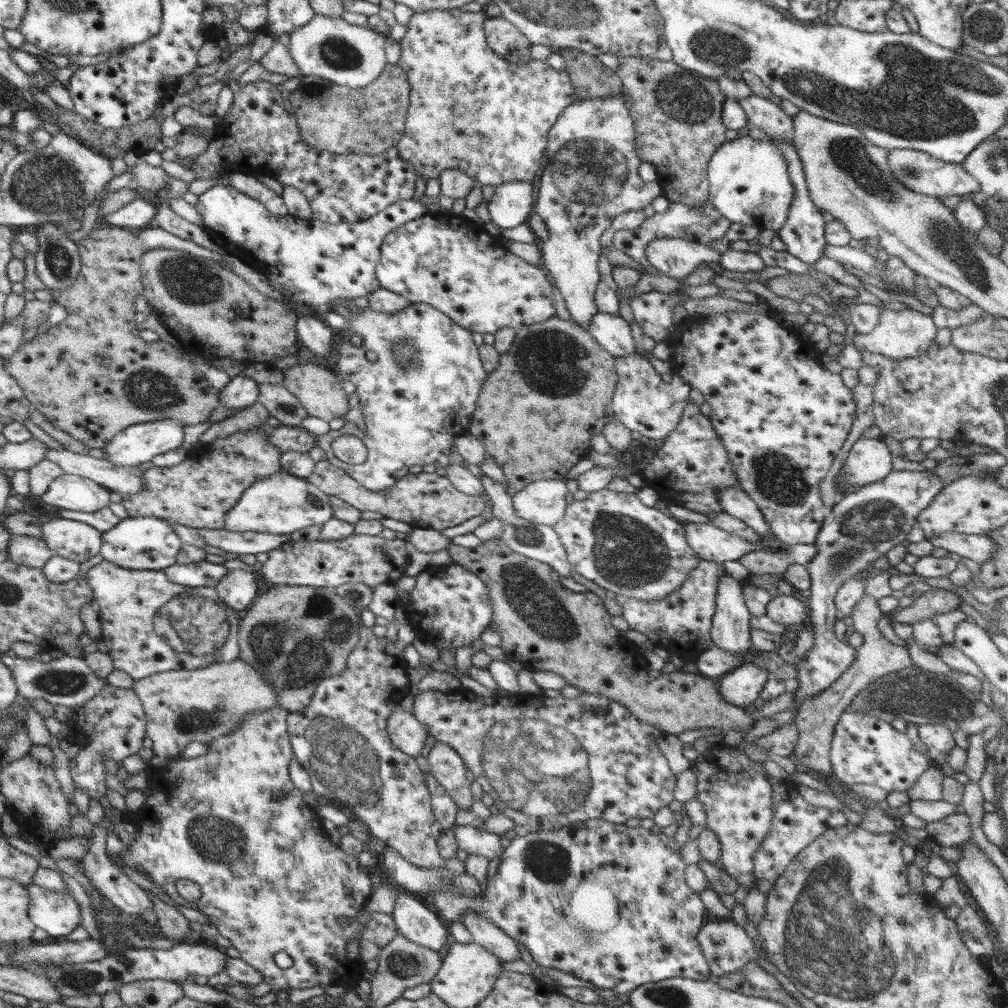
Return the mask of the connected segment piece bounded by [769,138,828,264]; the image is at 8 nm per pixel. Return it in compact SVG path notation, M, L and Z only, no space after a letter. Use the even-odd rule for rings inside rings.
M769 138L769 140L778 147L778 152L784 156L786 168L788 168L788 174L790 175L790 180L793 182L795 190L793 204L790 205L788 211L788 218L784 226L776 232L776 235L779 236L786 245L786 252L789 252L792 256L808 264L814 264L818 258L823 256L823 250L827 245L825 241L825 224L828 218L824 213L820 212L819 208L810 198L802 162L796 152L796 148L791 146L787 140L783 140L783 138Z

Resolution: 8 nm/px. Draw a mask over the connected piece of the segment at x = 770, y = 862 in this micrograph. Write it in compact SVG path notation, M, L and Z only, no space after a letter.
M770 777L770 787L773 791L774 818L771 820L766 838L759 844L753 856L753 873L756 880L778 880L797 854L816 837L824 834L828 829L844 826L847 823L842 811L808 803L798 793L797 785L793 782L787 783Z

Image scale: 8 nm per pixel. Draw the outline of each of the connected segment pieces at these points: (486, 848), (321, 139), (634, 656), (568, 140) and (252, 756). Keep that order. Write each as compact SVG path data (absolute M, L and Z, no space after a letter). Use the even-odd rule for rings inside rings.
M454 825L454 836L458 848L466 850L469 855L484 856L489 861L501 858L504 849L500 843L500 836L479 827Z
M386 64L378 79L363 88L348 88L323 82L300 84L288 102L295 108L295 119L303 141L334 155L380 155L397 146L405 129L410 86L402 68Z
M500 539L482 542L477 548L464 548L450 544L447 549L452 562L468 569L478 576L488 588L493 608L491 626L500 635L500 648L509 659L516 659L525 668L536 671L550 671L559 674L567 684L589 695L602 695L618 701L639 721L655 726L665 733L678 735L686 730L696 730L712 726L723 733L730 730L750 732L755 720L740 706L726 702L719 694L717 680L706 677L693 668L663 673L658 678L650 678L648 661L640 654L640 649L629 643L625 634L616 629L610 620L603 600L590 592L578 593L560 584L560 575L548 564L516 553Z
M596 98L596 100L575 100L566 107L555 120L548 133L546 147L546 166L540 176L538 201L533 212L538 213L545 222L549 240L538 242L541 252L541 266L552 276L566 301L571 320L588 328L592 316L597 313L594 304L595 290L600 282L598 258L601 255L600 236L610 228L613 218L628 211L642 211L645 206L662 194L656 182L644 182L638 174L641 160L635 149L634 121L628 107L621 98Z
M273 706L267 710L259 710L251 712L243 718L243 722L229 732L226 736L215 738L209 745L211 752L207 755L201 755L194 758L185 759L180 756L175 759L168 759L166 764L160 765L156 770L148 772L148 768L144 770L149 776L149 786L152 788L150 794L145 797L142 807L134 813L128 814L128 818L135 826L135 839L132 844L127 846L126 850L119 852L119 856L123 858L123 862L130 868L141 868L151 876L151 880L158 882L162 886L163 892L168 894L176 903L182 906L195 908L204 912L206 916L211 918L211 922L220 931L220 934L232 943L232 947L240 952L240 958L251 964L256 970L260 971L262 981L272 986L273 990L286 991L287 989L307 989L315 986L342 986L348 989L354 989L359 981L364 980L363 961L354 961L346 956L346 944L360 934L362 940L370 942L374 946L382 948L392 940L397 932L397 928L391 914L383 912L373 912L370 915L370 921L366 927L359 925L355 920L364 910L371 894L373 893L371 876L374 876L375 870L373 865L362 866L358 863L356 855L346 854L341 847L334 844L329 839L329 833L321 824L322 818L313 813L307 803L302 799L302 792L296 789L289 778L289 764L294 758L293 748L290 744L289 732L287 731L287 716L289 711L284 707ZM177 880L196 880L196 884L200 886L202 898L198 902L186 902L176 890L175 883ZM347 916L353 920L347 926L338 926L338 918ZM276 952L286 952L293 960L292 967L280 969L274 962Z

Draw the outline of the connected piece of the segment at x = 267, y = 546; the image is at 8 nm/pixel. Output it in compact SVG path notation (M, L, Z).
M226 528L197 530L206 545L239 555L268 553L290 542L288 535L276 536L266 532L231 532Z

